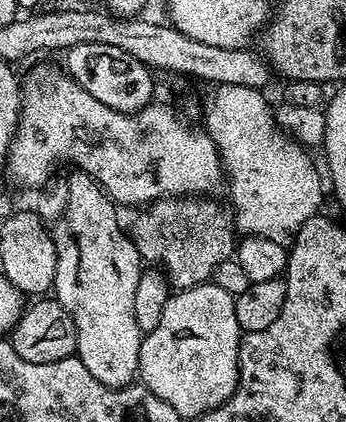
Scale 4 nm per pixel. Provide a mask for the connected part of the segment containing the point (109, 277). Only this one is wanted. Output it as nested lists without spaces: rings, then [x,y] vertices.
[[[81,171],[65,178],[68,207],[52,225],[56,247],[53,296],[76,323],[76,356],[100,383],[113,389],[135,384],[144,334],[136,327],[133,300],[144,271],[140,251],[118,226],[115,202],[94,178]]]

